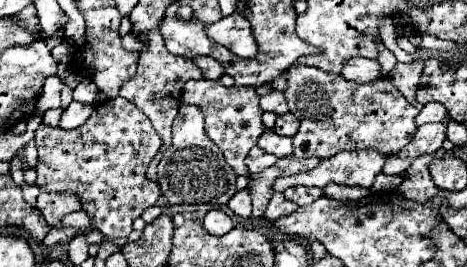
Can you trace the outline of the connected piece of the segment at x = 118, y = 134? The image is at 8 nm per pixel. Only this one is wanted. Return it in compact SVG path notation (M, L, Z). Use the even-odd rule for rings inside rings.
M122 96L96 104L92 116L74 130L40 124L34 142L40 156L40 164L36 168L38 172L36 186L40 186L40 190L46 192L58 190L76 192L82 198L84 212L92 218L92 226L106 236L126 238L132 232L132 220L138 218L148 206L154 206L156 200L160 198L160 186L154 180L148 180L146 176L146 168L162 144L160 136L152 128L148 116L144 116L140 108L136 108L130 100L124 100Z

